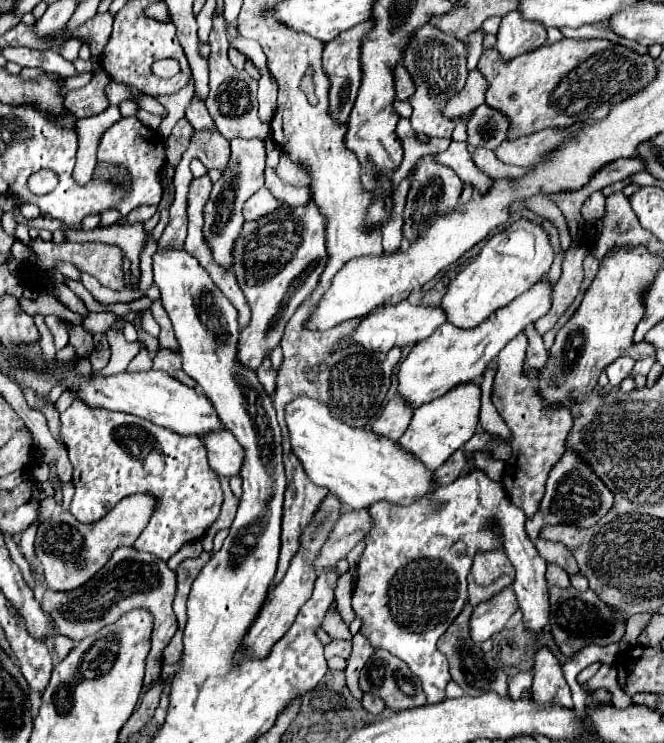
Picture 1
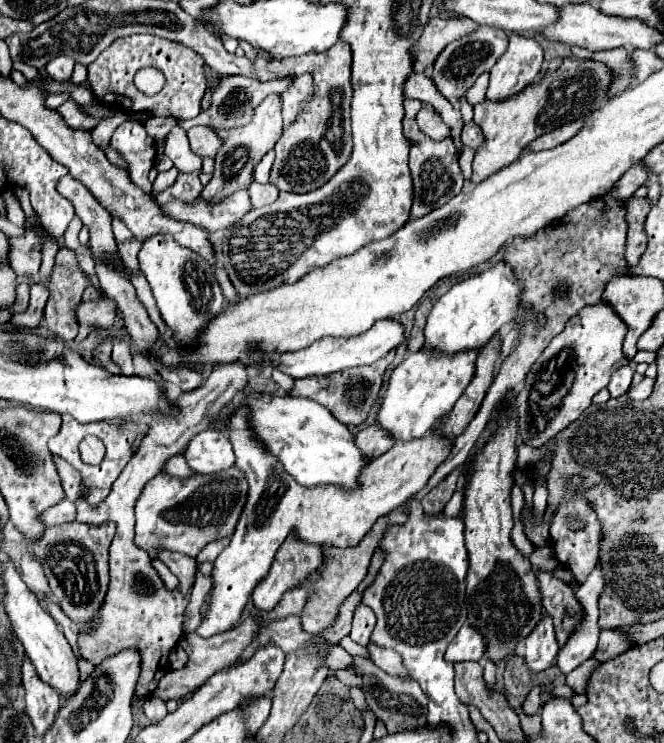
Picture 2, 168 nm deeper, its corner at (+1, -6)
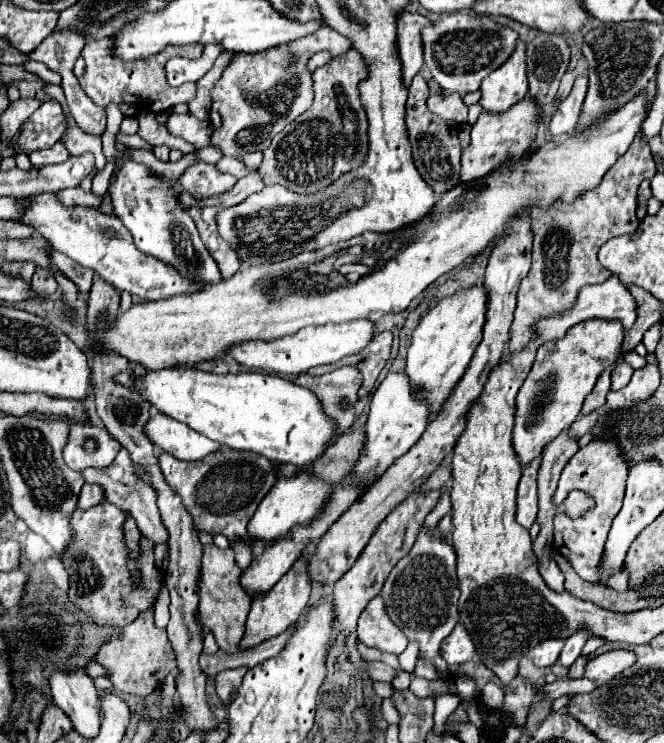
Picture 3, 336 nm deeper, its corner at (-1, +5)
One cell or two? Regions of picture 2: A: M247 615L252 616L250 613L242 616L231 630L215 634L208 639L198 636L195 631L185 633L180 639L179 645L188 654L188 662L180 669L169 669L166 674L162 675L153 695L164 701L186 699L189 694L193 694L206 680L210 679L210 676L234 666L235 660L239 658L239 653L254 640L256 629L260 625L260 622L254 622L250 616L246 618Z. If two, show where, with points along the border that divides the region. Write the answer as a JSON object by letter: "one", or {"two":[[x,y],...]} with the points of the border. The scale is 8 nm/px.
{"A":"one"}

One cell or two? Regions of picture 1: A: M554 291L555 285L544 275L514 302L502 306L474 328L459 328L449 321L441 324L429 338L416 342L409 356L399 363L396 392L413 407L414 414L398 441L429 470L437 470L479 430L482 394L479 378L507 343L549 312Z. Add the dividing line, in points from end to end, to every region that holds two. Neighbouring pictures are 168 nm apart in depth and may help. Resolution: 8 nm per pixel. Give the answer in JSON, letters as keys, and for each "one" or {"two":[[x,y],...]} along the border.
{"A":{"two":[[478,380],[458,383],[431,401],[422,403],[414,409]]}}

